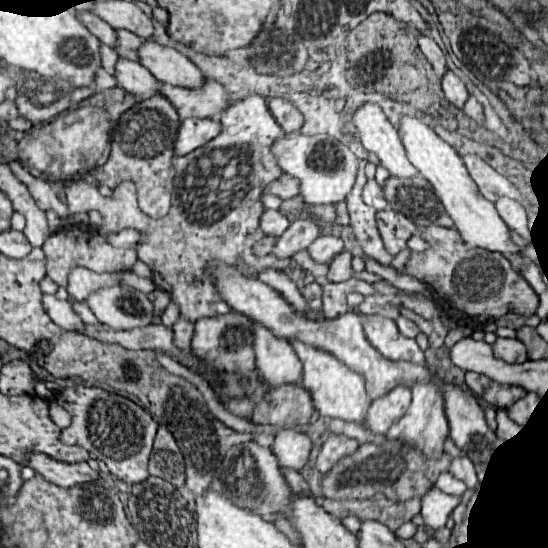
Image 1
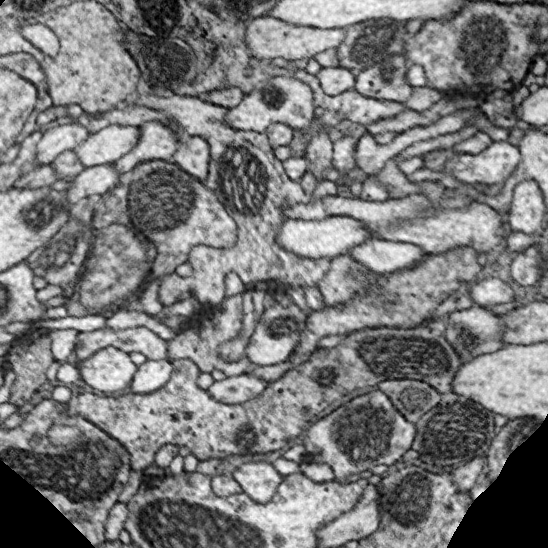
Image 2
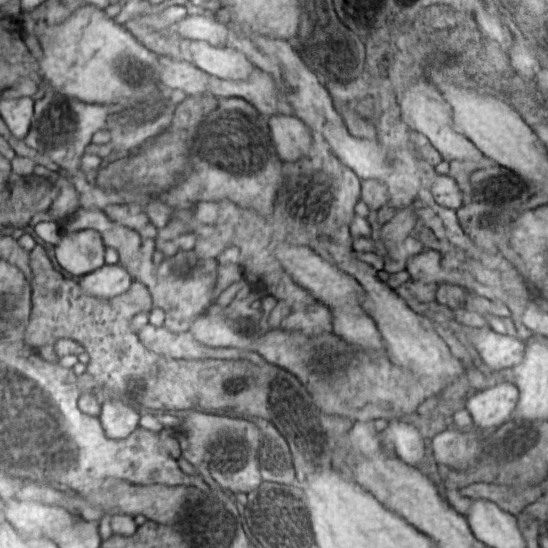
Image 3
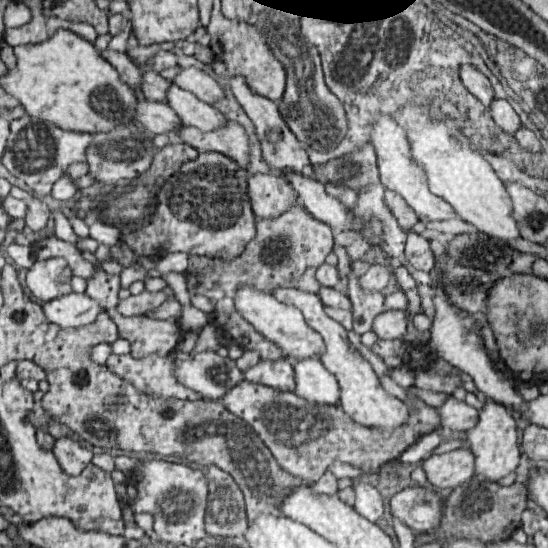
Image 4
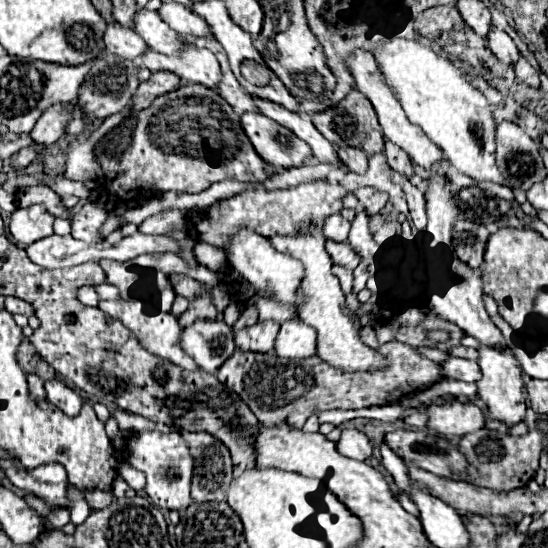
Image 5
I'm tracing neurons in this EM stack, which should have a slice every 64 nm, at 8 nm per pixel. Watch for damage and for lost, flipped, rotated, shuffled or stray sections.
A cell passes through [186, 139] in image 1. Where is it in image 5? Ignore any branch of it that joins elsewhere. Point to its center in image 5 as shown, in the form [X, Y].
[276, 144]

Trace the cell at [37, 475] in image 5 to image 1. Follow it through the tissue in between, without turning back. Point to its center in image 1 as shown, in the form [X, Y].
[63, 474]

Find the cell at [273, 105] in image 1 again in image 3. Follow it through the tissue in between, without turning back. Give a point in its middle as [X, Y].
[361, 129]

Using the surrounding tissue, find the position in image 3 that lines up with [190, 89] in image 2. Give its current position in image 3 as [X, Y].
[333, 84]

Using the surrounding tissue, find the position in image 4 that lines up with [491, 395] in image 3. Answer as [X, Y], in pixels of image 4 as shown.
[446, 458]

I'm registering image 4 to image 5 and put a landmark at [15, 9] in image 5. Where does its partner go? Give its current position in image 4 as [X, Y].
[33, 69]

